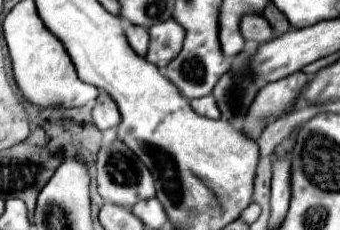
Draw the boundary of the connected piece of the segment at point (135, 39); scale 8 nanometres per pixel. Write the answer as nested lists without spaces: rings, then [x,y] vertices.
[[[126,25],[126,37],[128,37],[130,47],[140,57],[146,57],[146,53],[148,53],[148,31],[144,27],[138,27],[138,25]]]

